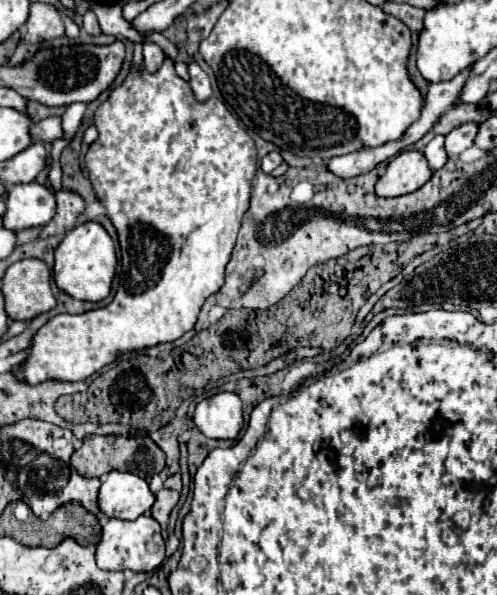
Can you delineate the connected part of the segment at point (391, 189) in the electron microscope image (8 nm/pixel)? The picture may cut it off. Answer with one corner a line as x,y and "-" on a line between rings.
403,151
393,157
385,173
375,183
377,197
399,197
417,191
431,179
431,169
427,159
419,151

